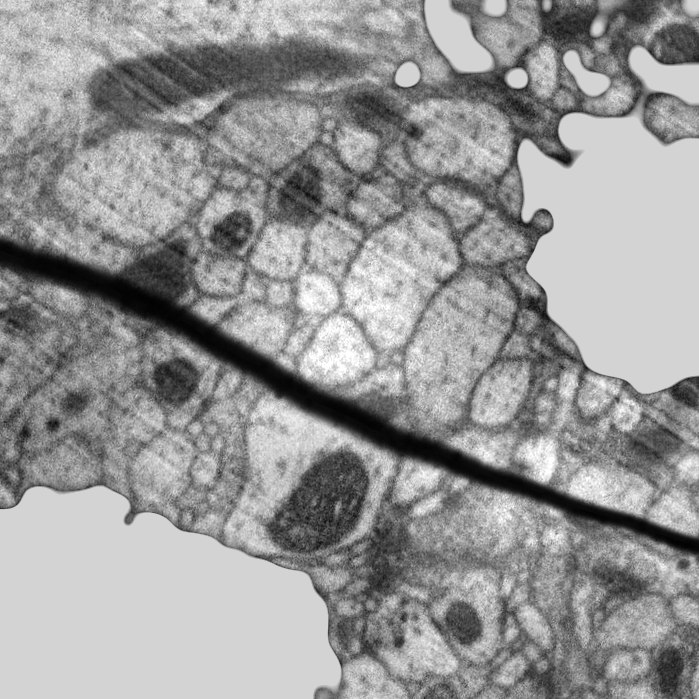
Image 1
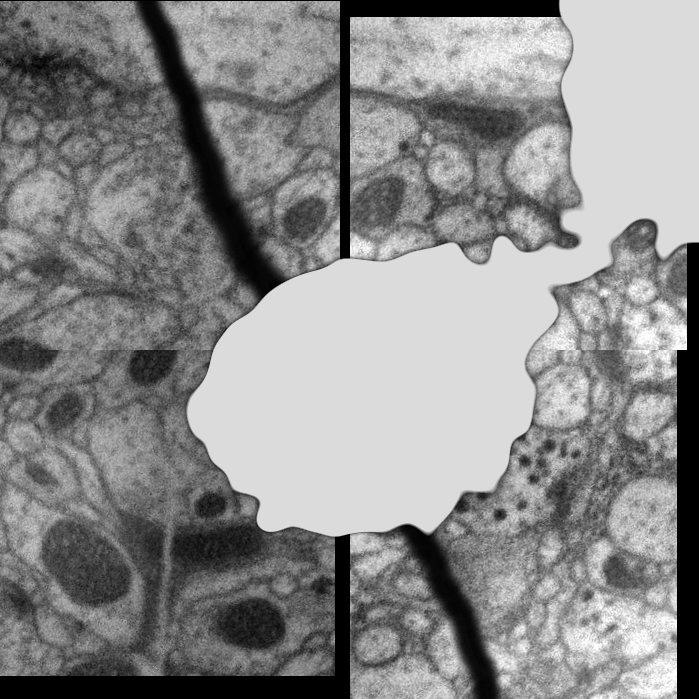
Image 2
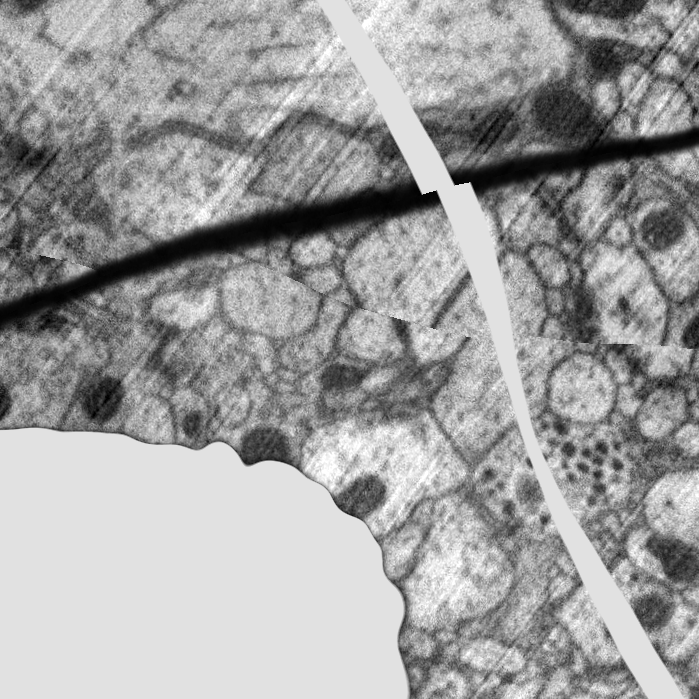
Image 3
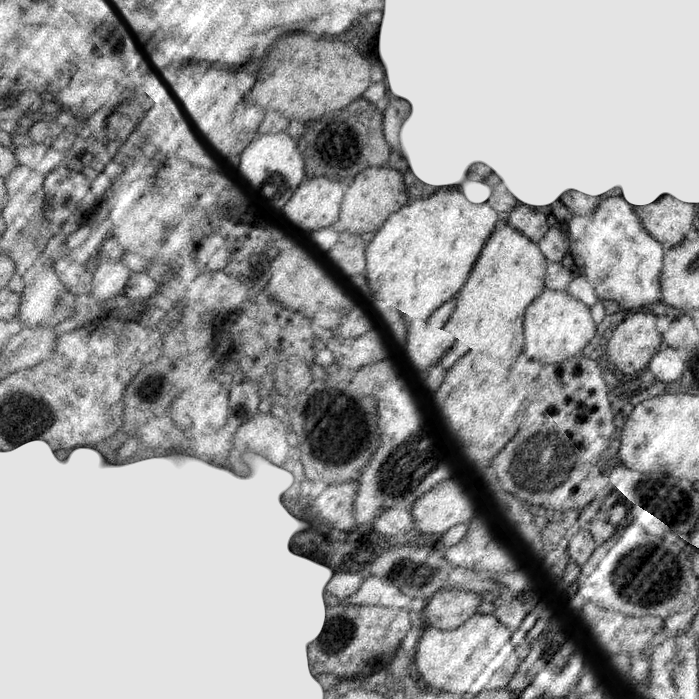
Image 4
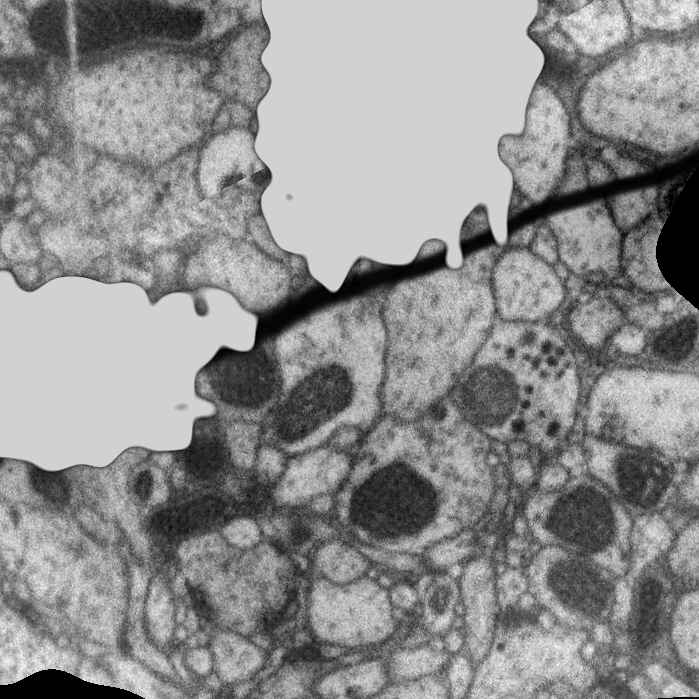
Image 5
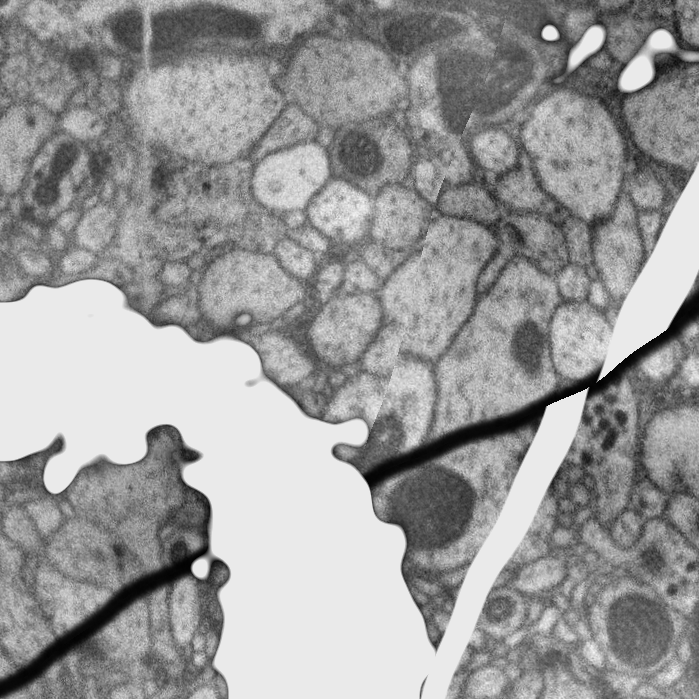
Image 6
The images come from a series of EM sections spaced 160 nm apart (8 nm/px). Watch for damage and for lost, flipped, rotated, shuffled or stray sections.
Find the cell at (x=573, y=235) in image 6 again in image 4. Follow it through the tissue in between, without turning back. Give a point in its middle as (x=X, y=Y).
(x=556, y=245)

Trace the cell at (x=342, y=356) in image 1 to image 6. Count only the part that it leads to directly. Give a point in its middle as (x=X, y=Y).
(x=348, y=324)

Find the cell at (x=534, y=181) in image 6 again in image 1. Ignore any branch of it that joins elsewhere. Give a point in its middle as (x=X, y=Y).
(x=491, y=242)

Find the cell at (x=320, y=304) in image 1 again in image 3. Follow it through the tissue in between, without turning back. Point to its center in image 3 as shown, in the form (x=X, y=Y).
(x=314, y=250)

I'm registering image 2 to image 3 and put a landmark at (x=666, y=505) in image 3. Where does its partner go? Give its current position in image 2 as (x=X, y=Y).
(x=641, y=512)

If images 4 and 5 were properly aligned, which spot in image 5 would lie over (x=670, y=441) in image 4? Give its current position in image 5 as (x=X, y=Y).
(x=636, y=411)

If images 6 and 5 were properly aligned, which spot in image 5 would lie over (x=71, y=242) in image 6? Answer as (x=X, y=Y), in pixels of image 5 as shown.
(x=4, y=245)

